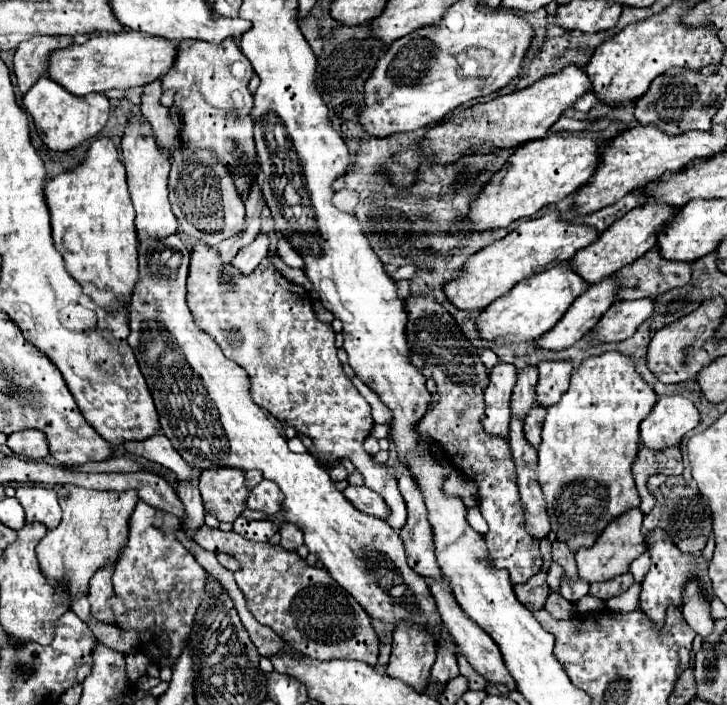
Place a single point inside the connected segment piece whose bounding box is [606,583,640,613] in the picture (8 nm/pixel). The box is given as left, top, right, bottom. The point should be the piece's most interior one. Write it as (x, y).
(627, 602)

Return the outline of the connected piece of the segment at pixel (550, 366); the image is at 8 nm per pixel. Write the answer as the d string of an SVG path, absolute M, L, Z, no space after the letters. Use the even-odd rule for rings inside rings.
M544 361L538 365L540 379L536 387L536 403L542 407L550 407L558 403L558 399L568 391L572 363L552 363Z

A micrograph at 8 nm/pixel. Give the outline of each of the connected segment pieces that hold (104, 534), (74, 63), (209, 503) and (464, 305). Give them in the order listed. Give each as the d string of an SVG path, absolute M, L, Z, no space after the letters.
M62 485L58 489L58 499L64 511L62 521L38 543L36 555L48 583L56 587L56 603L64 601L64 593L72 603L76 597L86 595L94 571L118 561L122 547L126 547L126 527L130 511L134 511L134 503L138 503L138 493L92 491L76 485Z
M122 31L118 35L98 33L92 35L84 45L70 45L66 49L52 51L48 57L46 75L62 85L72 95L104 93L110 89L130 89L152 83L162 77L174 63L176 43L160 37L148 37L136 31Z
M218 467L200 471L200 495L206 511L220 523L234 523L246 509L250 489L244 485L244 471Z
M550 211L540 219L536 217L522 221L516 231L508 233L498 243L492 243L476 255L472 255L466 261L466 267L462 267L462 271L458 273L458 279L452 279L444 287L444 293L450 299L450 303L462 311L482 311L494 299L506 295L518 281L528 279L530 275L536 275L538 271L552 267L554 263L570 261L576 251L596 241L598 233L594 231L594 227L574 225L558 219L558 213Z

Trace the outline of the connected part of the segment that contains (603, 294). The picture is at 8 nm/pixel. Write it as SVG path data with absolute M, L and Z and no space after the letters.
M606 277L604 281L590 285L586 293L574 299L564 317L556 323L556 327L534 341L534 347L550 351L572 347L600 321L600 317L614 303L614 295L616 295L616 277Z

